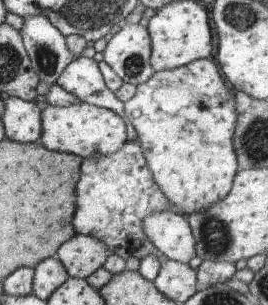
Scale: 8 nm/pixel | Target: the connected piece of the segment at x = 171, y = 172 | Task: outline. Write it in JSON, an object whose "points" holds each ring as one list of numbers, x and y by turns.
{"points":[[203,58,177,69,154,72,144,84,136,86,135,95,124,103,124,110,137,132,155,183,172,203,173,211,187,217,225,199,239,170,232,140,237,121,236,94,219,75,216,60]]}

